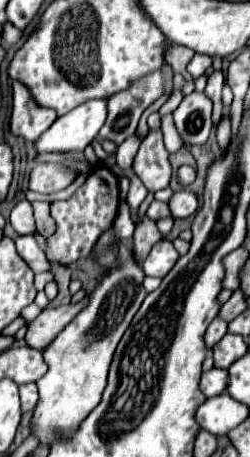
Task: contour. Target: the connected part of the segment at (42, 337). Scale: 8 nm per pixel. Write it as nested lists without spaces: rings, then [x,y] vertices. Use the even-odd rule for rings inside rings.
[[[88,297],[78,305],[70,303],[70,305],[62,305],[56,309],[52,307],[42,309],[42,313],[26,325],[26,337],[24,337],[26,343],[42,351],[60,333],[60,329],[64,329],[76,317],[76,313],[82,311],[86,303],[88,303]]]

